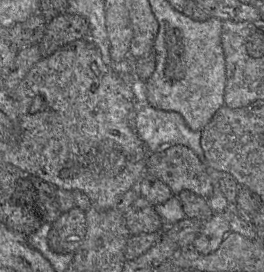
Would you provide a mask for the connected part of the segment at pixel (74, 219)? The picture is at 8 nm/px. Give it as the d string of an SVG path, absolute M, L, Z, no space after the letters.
M76 206L52 223L49 245L56 253L74 254L84 241L86 230L86 213Z

